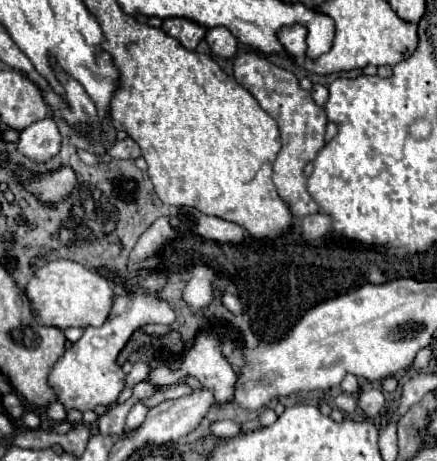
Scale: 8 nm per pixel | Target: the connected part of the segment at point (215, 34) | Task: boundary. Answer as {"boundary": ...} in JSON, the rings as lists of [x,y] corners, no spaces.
{"boundary":[[[211,27],[207,29],[207,43],[211,51],[223,59],[229,59],[237,51],[237,39],[231,35],[227,27]]]}

